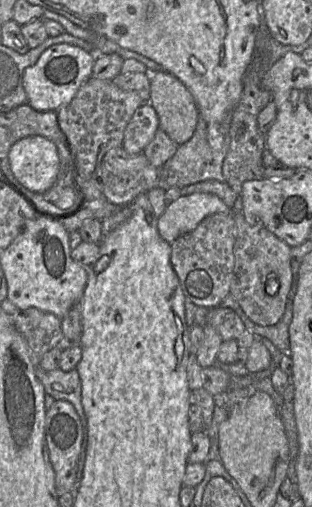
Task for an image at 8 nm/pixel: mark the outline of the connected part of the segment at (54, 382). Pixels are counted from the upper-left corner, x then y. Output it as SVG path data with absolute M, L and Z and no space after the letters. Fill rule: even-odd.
M40 365L35 367L35 372L47 395L55 401L66 400L73 405L80 418L82 437L85 437L87 418L81 403L81 382L78 372L75 369L64 372L60 368L44 371Z

